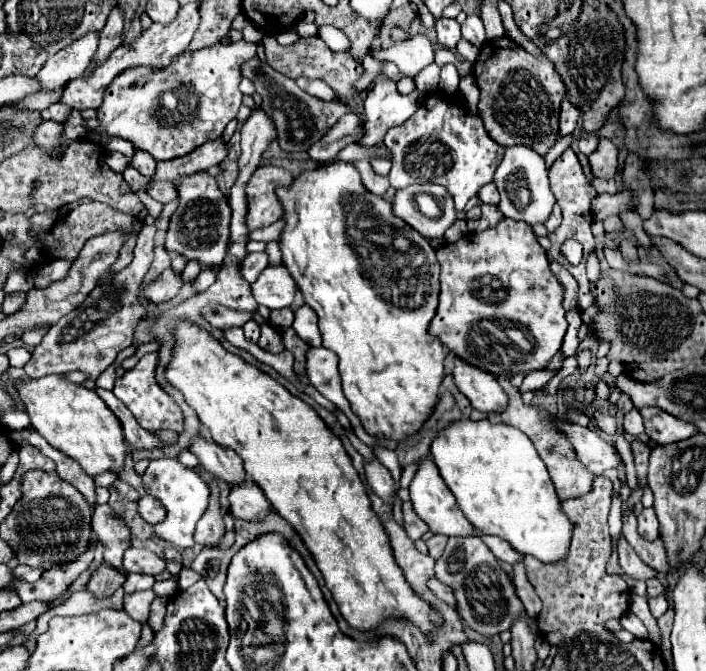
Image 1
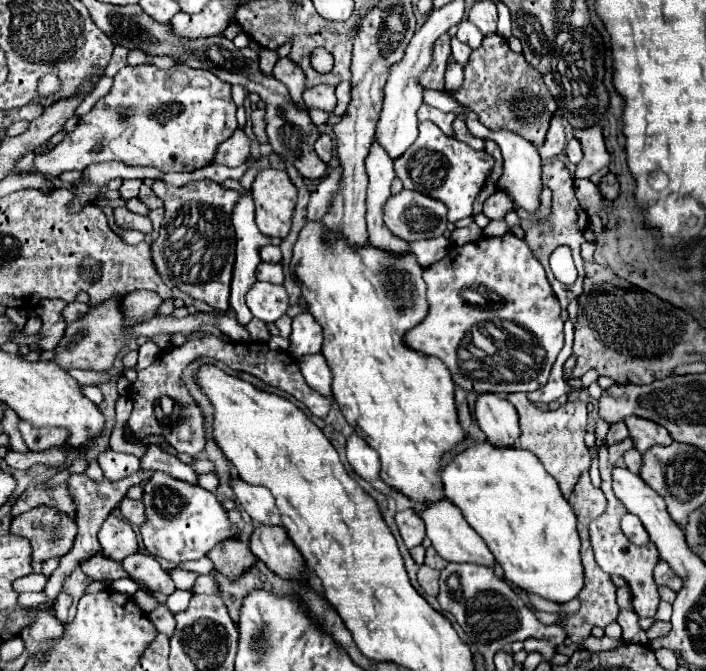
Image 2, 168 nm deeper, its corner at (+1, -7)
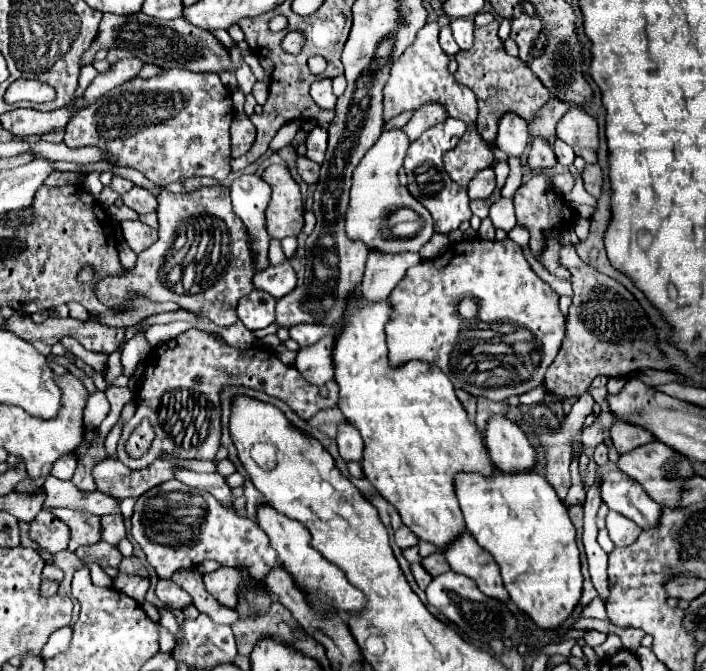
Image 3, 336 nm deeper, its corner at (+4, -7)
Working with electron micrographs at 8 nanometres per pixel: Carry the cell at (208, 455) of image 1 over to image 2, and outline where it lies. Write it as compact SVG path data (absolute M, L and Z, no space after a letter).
M232 478L232 488L236 500L250 514L250 518L260 526L282 526L282 516L274 504L268 488L250 486L240 478Z

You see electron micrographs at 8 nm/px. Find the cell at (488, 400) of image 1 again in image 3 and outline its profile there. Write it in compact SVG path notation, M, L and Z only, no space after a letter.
M353 292L347 298L345 312L339 320L341 330L333 342L333 366L335 366L335 382L339 386L339 410L343 412L345 420L353 424L363 440L365 452L361 468L367 480L379 490L379 494L397 508L405 526L409 526L419 540L433 542L439 550L447 546L459 532L465 530L463 514L459 510L455 492L453 492L453 474L459 470L465 472L483 472L489 474L493 464L505 472L519 472L519 470L533 470L535 466L535 450L529 444L525 432L511 422L507 416L493 414L487 420L485 428L485 444L481 432L477 432L475 424L469 420L465 408L455 396L453 384L435 364L425 364L421 360L411 360L401 366L391 366L387 358L387 344L385 344L385 324L393 314L391 302L371 302L361 296L361 292Z

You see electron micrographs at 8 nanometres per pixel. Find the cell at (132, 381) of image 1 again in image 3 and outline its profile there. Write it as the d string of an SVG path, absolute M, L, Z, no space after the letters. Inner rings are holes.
M191 328L177 338L153 348L145 360L145 374L141 386L135 390L135 416L123 426L117 452L119 460L131 470L141 470L153 464L159 452L169 452L175 458L201 458L215 460L215 452L219 450L219 390L223 384L249 386L255 390L263 390L271 396L285 400L301 418L309 420L319 410L323 410L329 402L337 404L337 384L327 382L329 394L323 396L321 388L305 382L295 366L285 366L275 350L267 350L259 344L239 350L227 346L223 340L205 334L203 330ZM147 418L155 430L155 440L149 450L141 458L131 458L125 452L125 442L135 426Z

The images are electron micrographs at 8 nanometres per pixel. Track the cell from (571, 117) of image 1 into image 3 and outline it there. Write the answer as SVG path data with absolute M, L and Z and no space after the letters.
M543 136L533 138L527 164L529 164L529 168L551 168L551 166L557 164L555 152L553 152L547 138L543 138Z

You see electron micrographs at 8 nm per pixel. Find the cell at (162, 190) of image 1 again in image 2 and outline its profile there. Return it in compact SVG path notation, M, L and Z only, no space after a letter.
M144 182L144 184L142 184L138 198L140 198L140 200L142 200L150 210L154 210L154 208L162 208L162 206L164 206L164 202L162 202L154 192L152 192L152 188L150 188L150 184L148 184L148 182Z

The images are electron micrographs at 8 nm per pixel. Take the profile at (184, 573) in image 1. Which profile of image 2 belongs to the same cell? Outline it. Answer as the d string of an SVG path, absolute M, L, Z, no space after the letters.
M198 576L194 592L198 592L198 594L218 594L218 584L216 584L214 576Z

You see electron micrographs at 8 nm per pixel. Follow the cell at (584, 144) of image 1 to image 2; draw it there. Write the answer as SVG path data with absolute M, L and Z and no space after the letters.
M574 138L566 144L566 156L568 156L568 160L572 164L578 164L582 160L582 148L580 148L580 144Z

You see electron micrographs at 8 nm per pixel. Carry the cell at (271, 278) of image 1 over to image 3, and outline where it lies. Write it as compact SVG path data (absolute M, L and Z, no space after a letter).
M253 290L239 302L237 316L249 330L267 328L275 322L275 298L269 292Z

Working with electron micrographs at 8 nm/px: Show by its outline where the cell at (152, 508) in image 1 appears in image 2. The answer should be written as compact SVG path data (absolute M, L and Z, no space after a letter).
M124 498L120 504L118 504L122 516L130 522L130 524L144 524L144 504L142 500L130 500L130 498Z

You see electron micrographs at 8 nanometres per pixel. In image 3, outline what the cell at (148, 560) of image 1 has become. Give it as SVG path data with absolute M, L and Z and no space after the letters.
M159 580L157 588L159 588L159 600L173 610L181 610L183 606L191 604L189 594L183 588L179 588L173 580Z

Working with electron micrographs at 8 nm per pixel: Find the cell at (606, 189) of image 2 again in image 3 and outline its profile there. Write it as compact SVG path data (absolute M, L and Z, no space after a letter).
M587 164L583 170L583 182L585 182L585 190L593 196L599 198L601 196L601 186L603 186L603 172L597 164Z

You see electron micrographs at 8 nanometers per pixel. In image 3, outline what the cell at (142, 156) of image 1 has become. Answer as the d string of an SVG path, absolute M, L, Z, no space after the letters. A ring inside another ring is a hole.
M203 186L199 190L193 190L193 192L169 192L165 188L159 190L159 196L157 196L157 216L159 216L159 240L147 248L145 252L141 252L137 256L137 264L133 270L129 270L125 276L119 276L119 278L103 278L97 282L97 298L105 304L105 306L111 306L111 308L123 308L123 302L127 298L131 298L133 294L145 294L149 296L151 300L155 302L175 302L179 304L181 308L187 308L191 312L197 312L205 318L209 318L211 322L215 322L217 326L231 326L235 320L237 320L237 304L243 296L247 296L251 290L253 290L253 258L249 256L249 246L245 244L245 226L243 222L239 220L239 216L233 212L231 204L229 204L229 188L227 186ZM187 226L193 226L193 246L197 248L197 256L191 264L183 266L183 278L179 282L165 282L163 274L159 274L165 266L165 256L167 252L171 250L177 234L187 228Z

